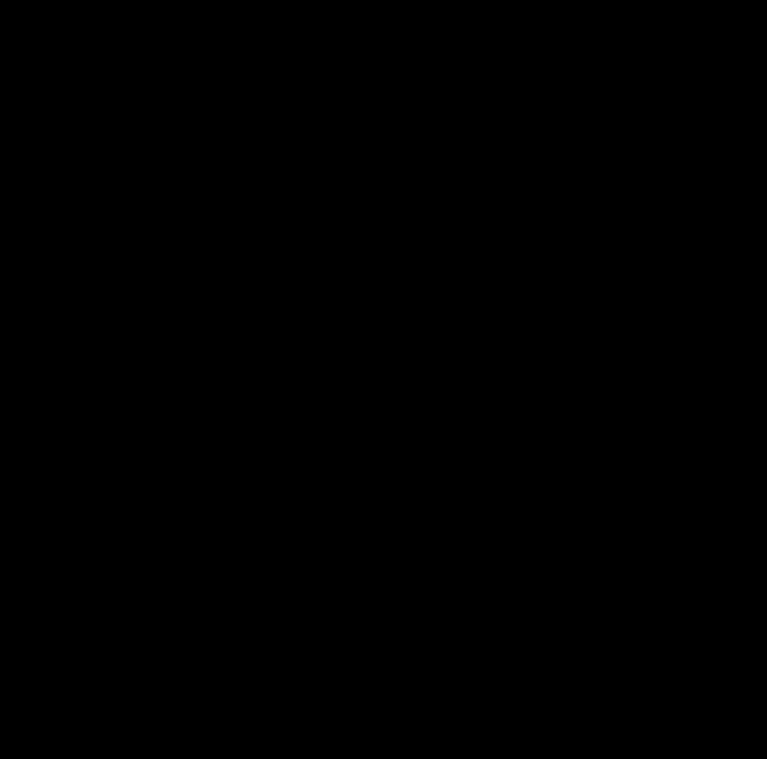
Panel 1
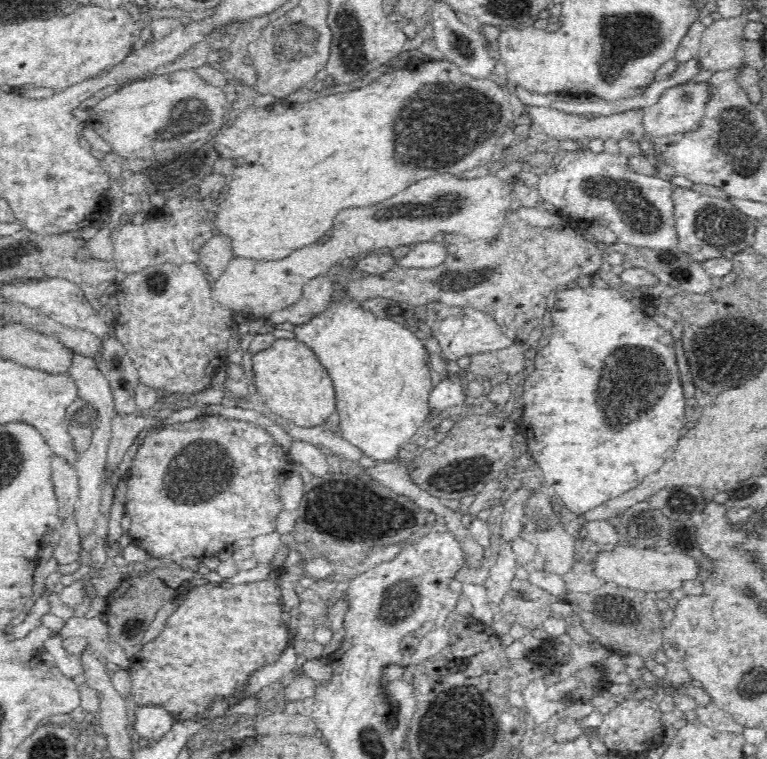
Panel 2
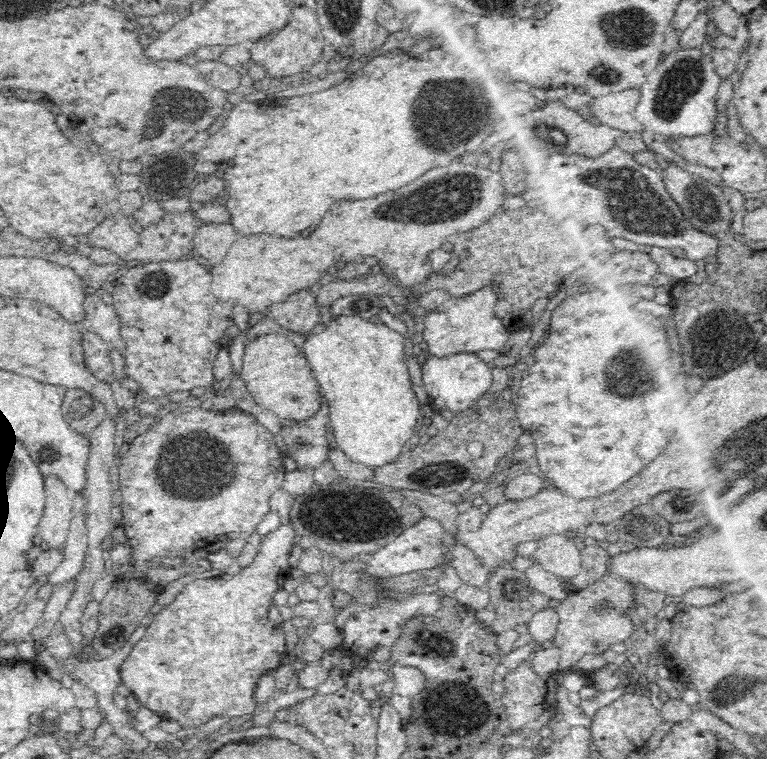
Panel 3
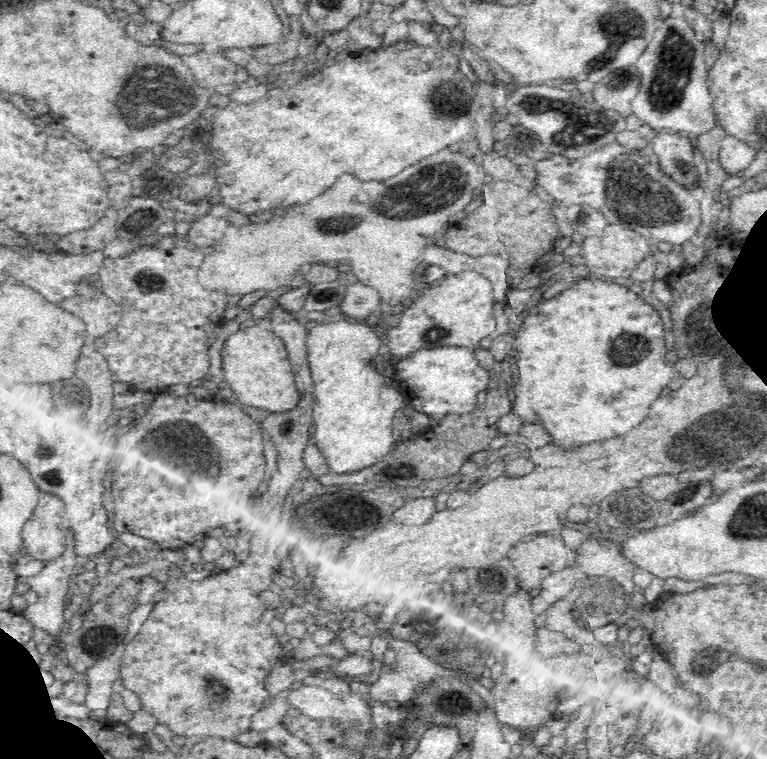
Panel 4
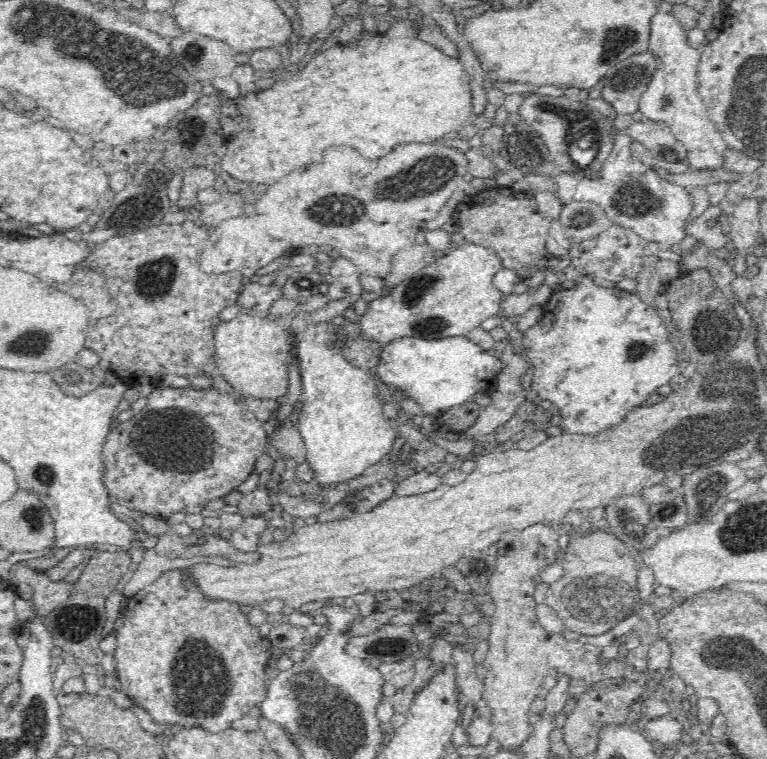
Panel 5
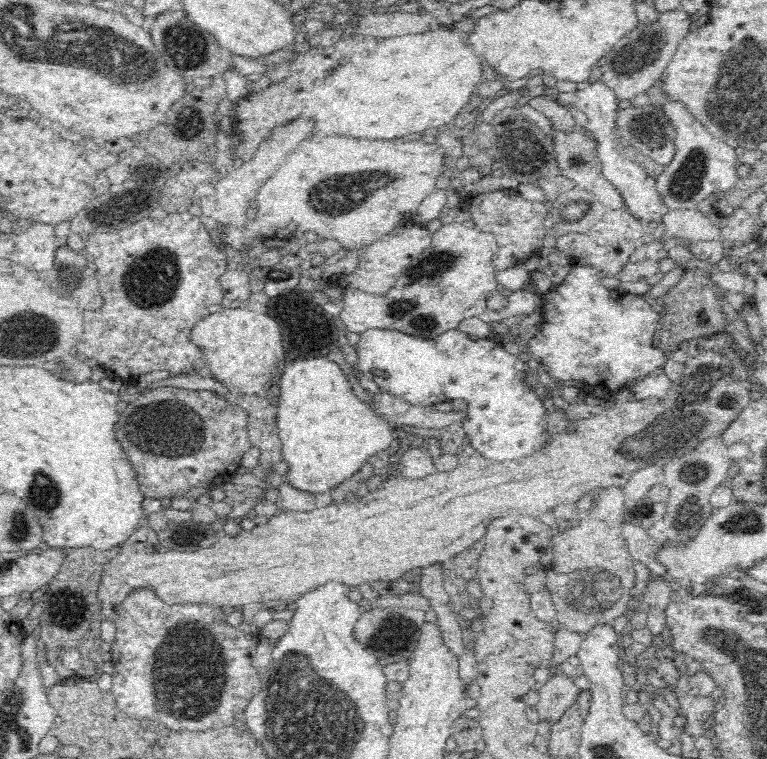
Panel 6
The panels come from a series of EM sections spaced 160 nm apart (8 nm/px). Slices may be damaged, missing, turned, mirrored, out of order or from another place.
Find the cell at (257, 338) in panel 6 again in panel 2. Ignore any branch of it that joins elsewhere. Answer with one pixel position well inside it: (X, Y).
(288, 377)

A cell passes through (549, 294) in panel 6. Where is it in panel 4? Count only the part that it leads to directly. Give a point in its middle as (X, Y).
(590, 361)

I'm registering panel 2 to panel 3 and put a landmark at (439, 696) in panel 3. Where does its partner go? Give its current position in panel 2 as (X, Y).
(436, 691)

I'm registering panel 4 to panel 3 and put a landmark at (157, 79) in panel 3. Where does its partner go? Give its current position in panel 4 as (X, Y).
(150, 80)

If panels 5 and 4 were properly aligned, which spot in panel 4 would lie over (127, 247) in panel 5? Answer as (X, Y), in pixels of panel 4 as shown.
(123, 253)

